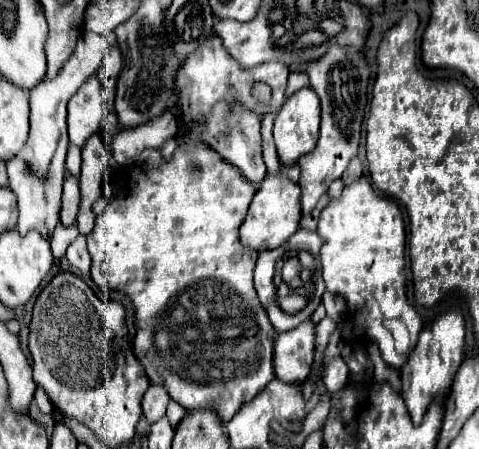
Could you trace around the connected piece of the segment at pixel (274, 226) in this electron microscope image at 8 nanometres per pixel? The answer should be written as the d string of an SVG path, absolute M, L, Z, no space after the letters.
M286 173L266 177L260 183L258 191L254 193L254 199L250 203L250 209L248 209L248 215L246 215L244 223L240 225L240 241L242 241L242 245L258 249L258 251L276 249L290 235L294 235L298 231L300 217L302 217L302 207L300 207L298 183L288 179Z

